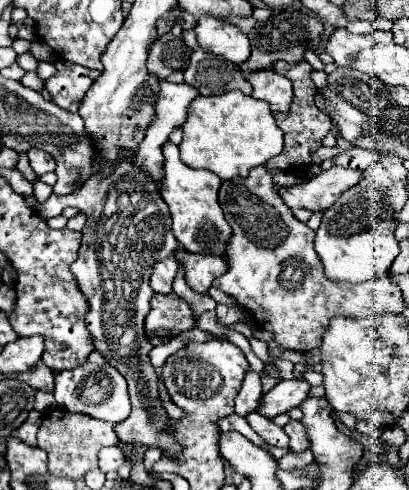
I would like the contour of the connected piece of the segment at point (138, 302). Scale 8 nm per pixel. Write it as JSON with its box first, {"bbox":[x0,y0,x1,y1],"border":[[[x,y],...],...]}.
{"bbox":[39,156,179,464],"border":[[[133,156],[121,162],[115,174],[109,178],[101,178],[99,174],[91,176],[89,182],[85,182],[73,194],[51,194],[49,200],[41,204],[39,216],[49,220],[59,216],[67,206],[75,206],[87,216],[87,224],[83,228],[83,246],[79,248],[79,258],[71,264],[71,272],[91,306],[87,314],[87,326],[95,340],[95,348],[125,376],[129,384],[133,410],[127,420],[115,426],[115,432],[119,440],[133,446],[131,462],[135,464],[135,444],[143,444],[147,448],[159,446],[165,456],[179,452],[179,444],[169,434],[169,416],[159,402],[155,368],[147,362],[151,344],[143,328],[143,320],[149,312],[149,300],[153,296],[149,286],[153,264],[171,256],[177,250],[177,240],[171,232],[167,204],[155,192],[153,180],[141,168],[133,166],[131,160]]]}

